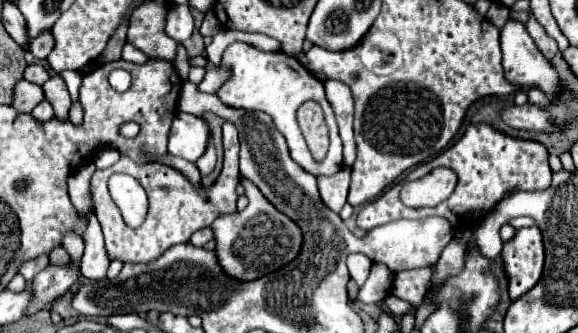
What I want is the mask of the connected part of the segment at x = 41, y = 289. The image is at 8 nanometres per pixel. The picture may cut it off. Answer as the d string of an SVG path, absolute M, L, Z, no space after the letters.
M72 261L68 265L50 263L44 271L40 271L34 277L34 305L26 311L26 315L34 317L38 313L38 307L52 301L56 295L66 293L78 277L80 277L80 267L74 267Z

